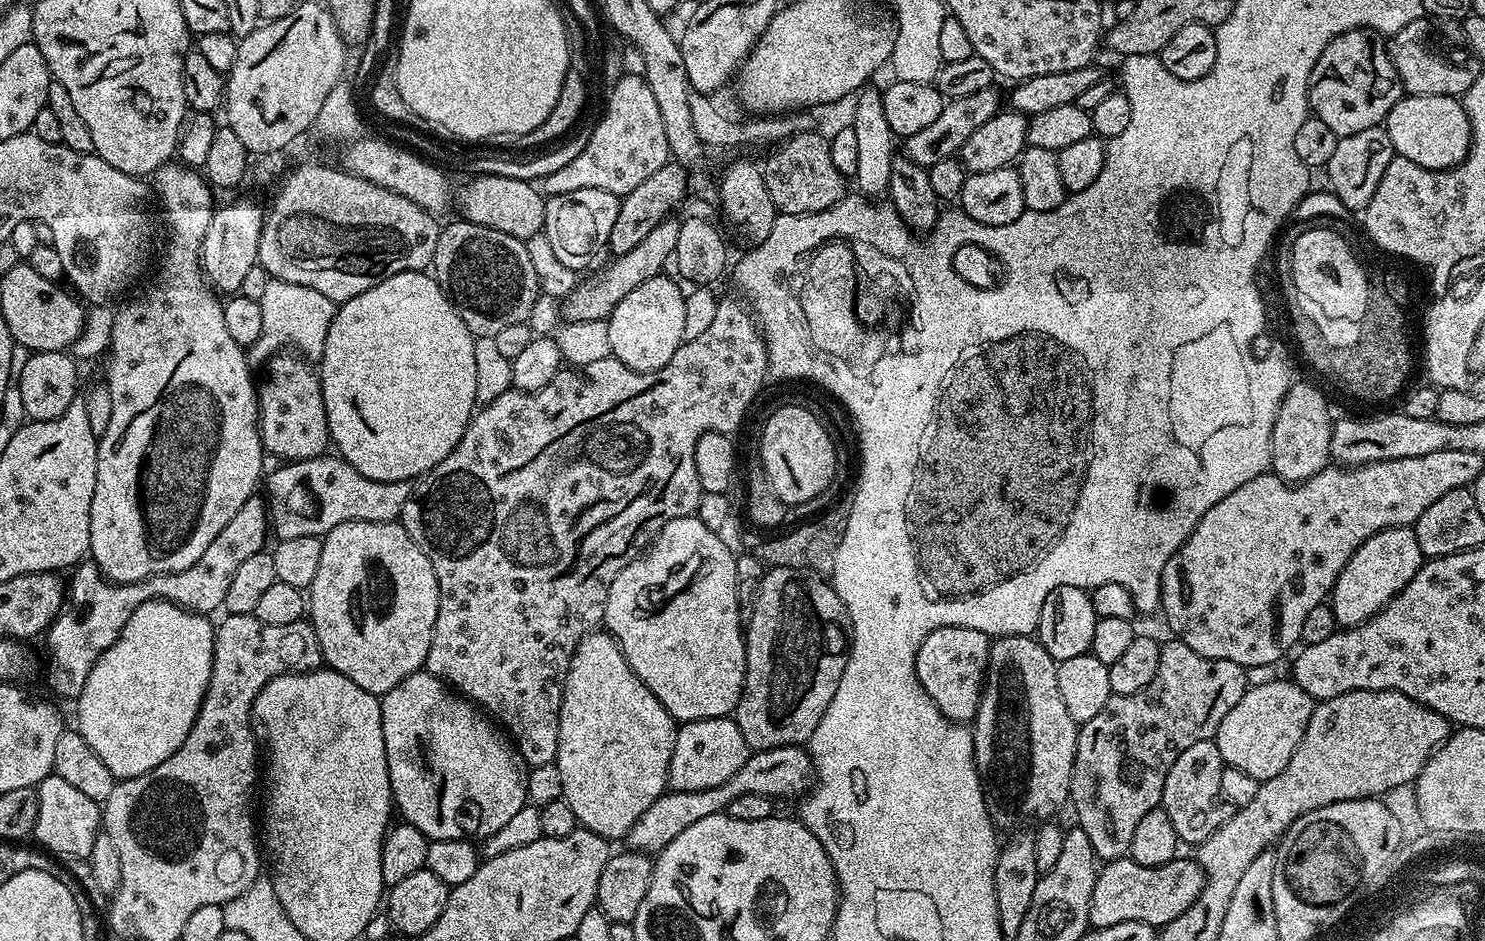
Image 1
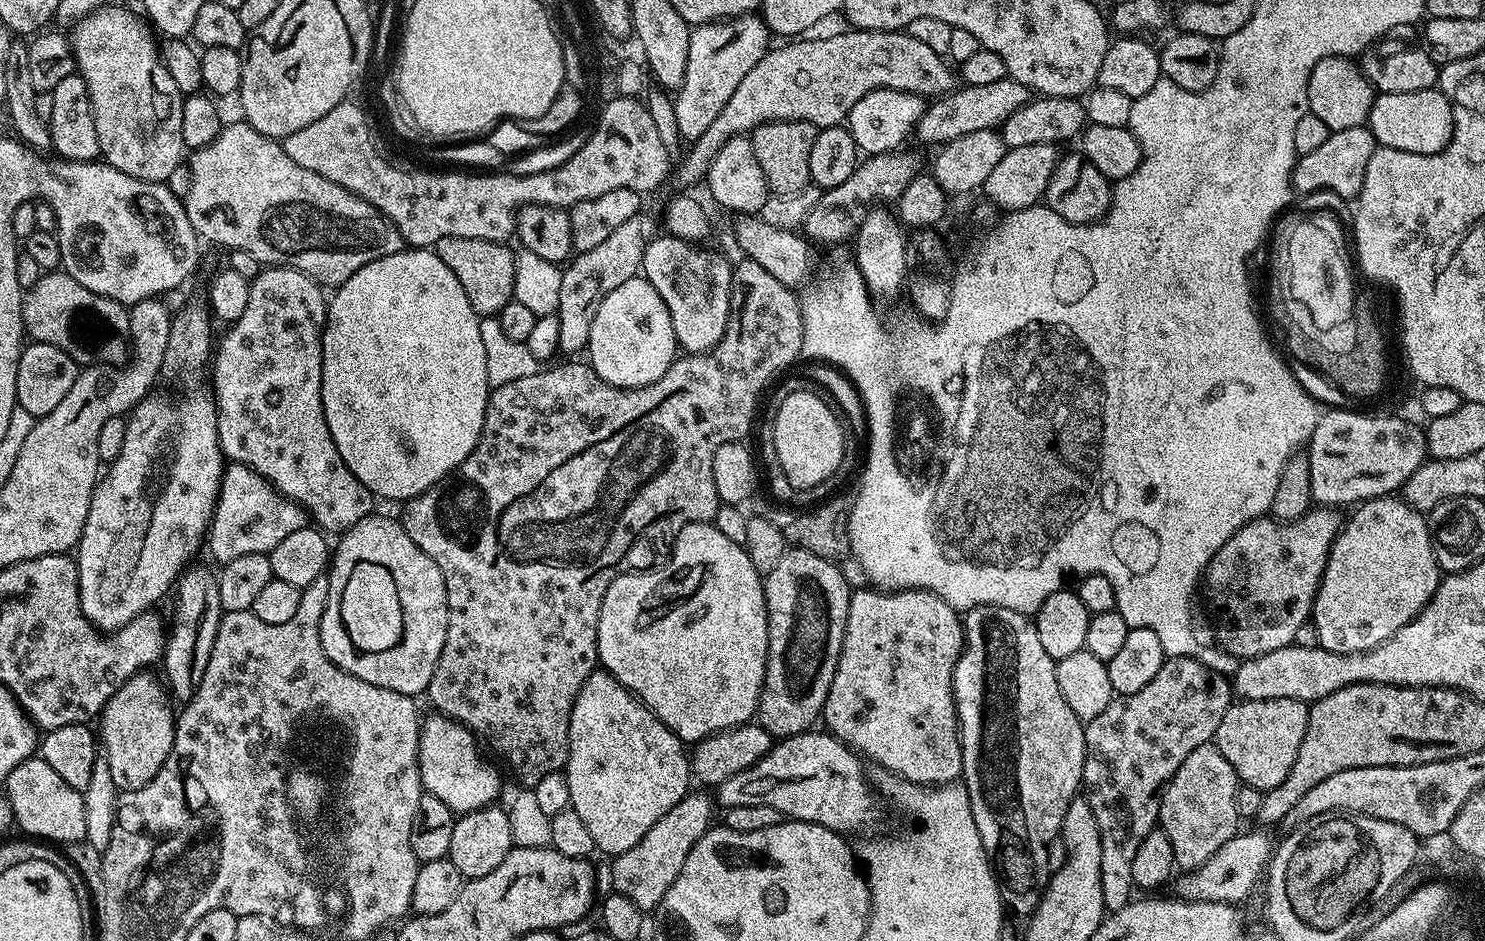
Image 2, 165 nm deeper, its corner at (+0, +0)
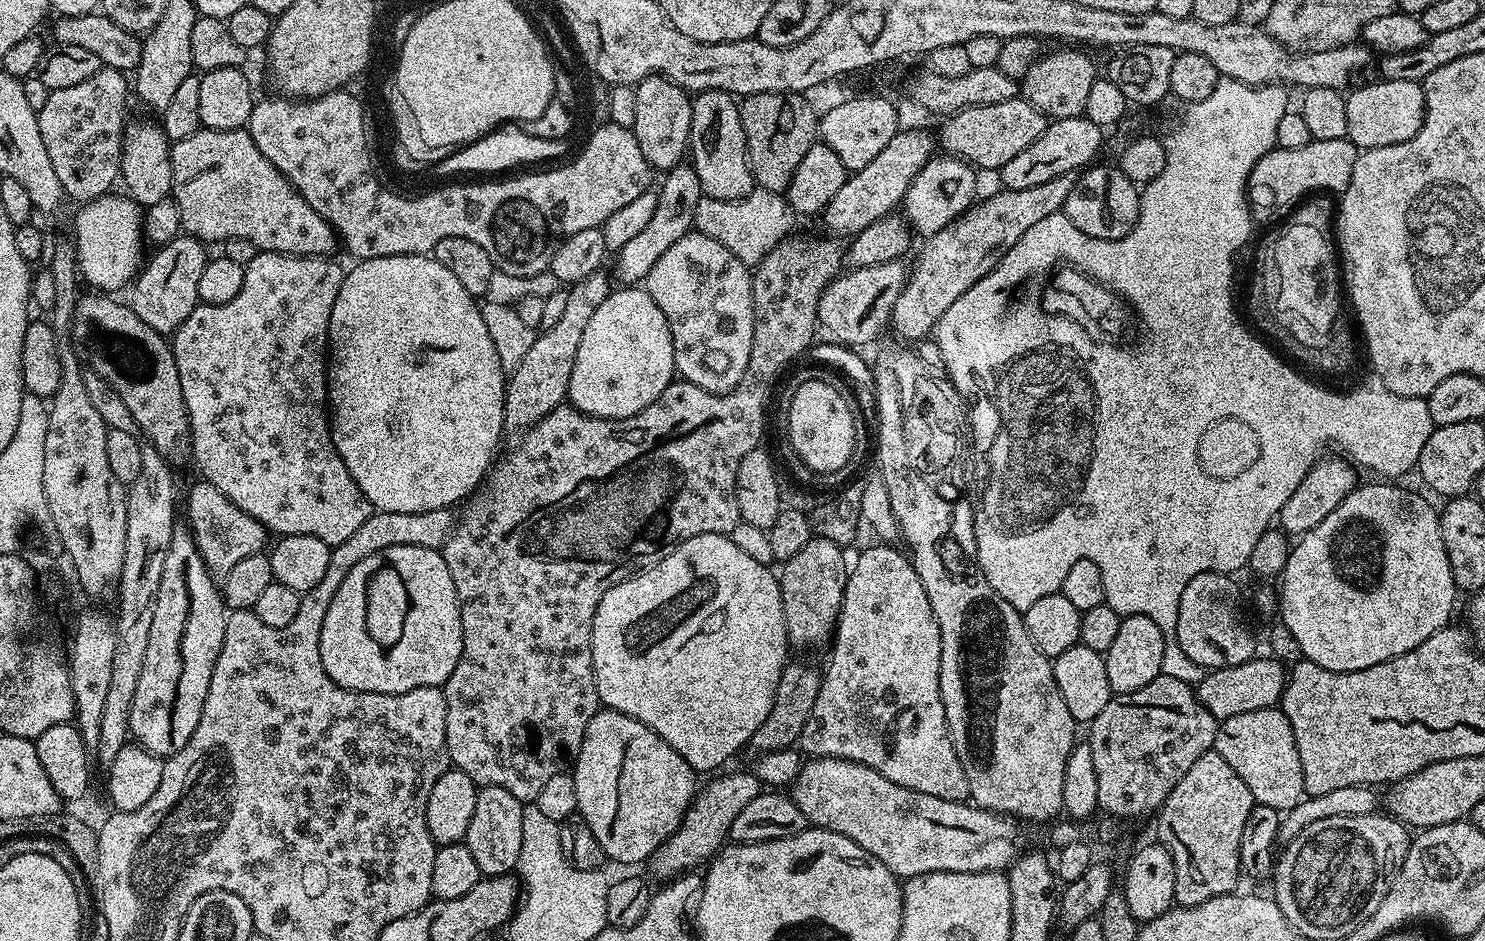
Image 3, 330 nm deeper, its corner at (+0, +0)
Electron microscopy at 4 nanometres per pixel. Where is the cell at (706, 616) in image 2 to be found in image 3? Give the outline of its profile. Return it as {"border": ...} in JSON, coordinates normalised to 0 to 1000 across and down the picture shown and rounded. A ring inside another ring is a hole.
{"border":[[[470,567],[465,570],[457,578],[453,587],[448,589],[438,604],[429,608],[428,612],[416,618],[403,640],[403,648],[400,652],[400,670],[399,671],[399,707],[400,721],[405,749],[413,752],[440,776],[449,791],[462,810],[469,823],[481,821],[500,791],[506,787],[506,781],[516,767],[516,759],[519,759],[519,750],[521,750],[521,742],[524,733],[524,725],[528,715],[529,706],[531,705],[532,685],[531,671],[529,670],[529,652],[527,644],[525,617],[522,607],[516,599],[508,597],[505,589],[502,589],[498,580],[494,580],[492,569],[484,570],[484,567]]]}

